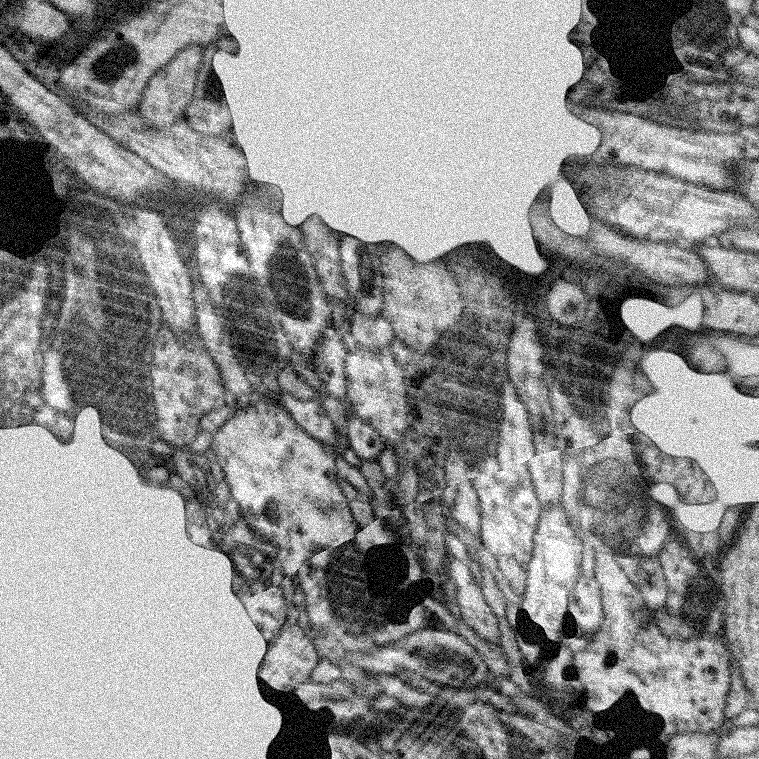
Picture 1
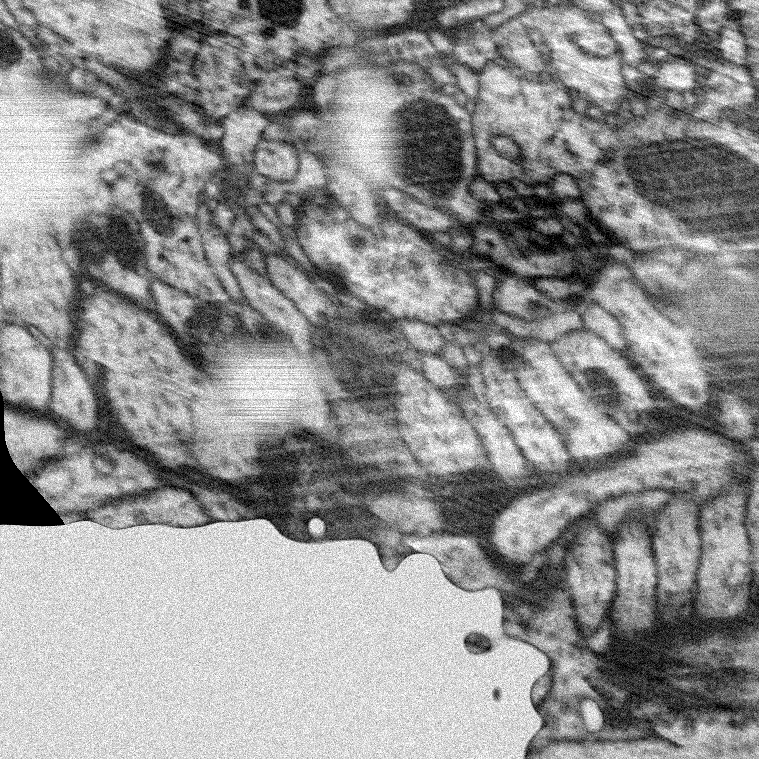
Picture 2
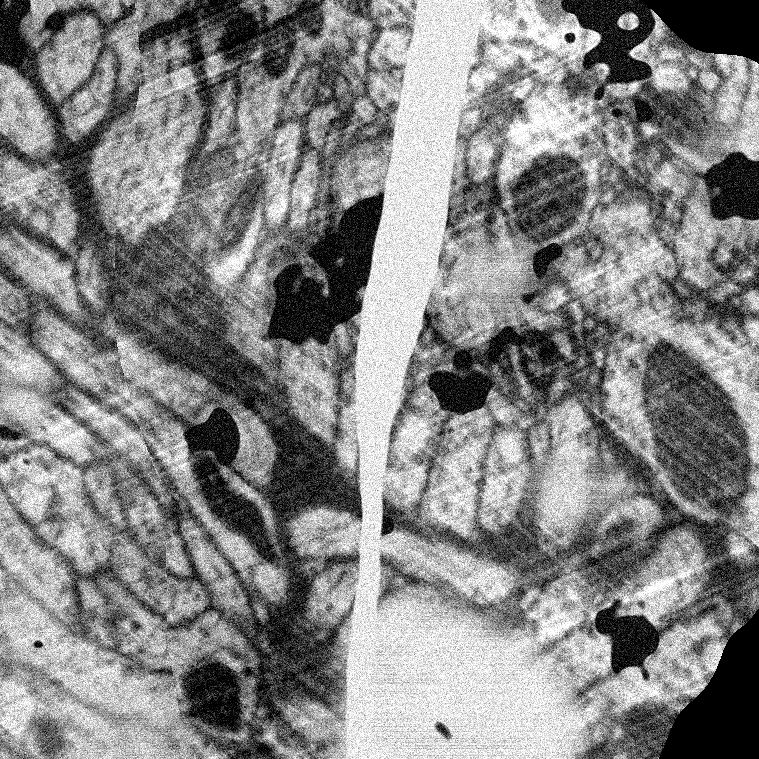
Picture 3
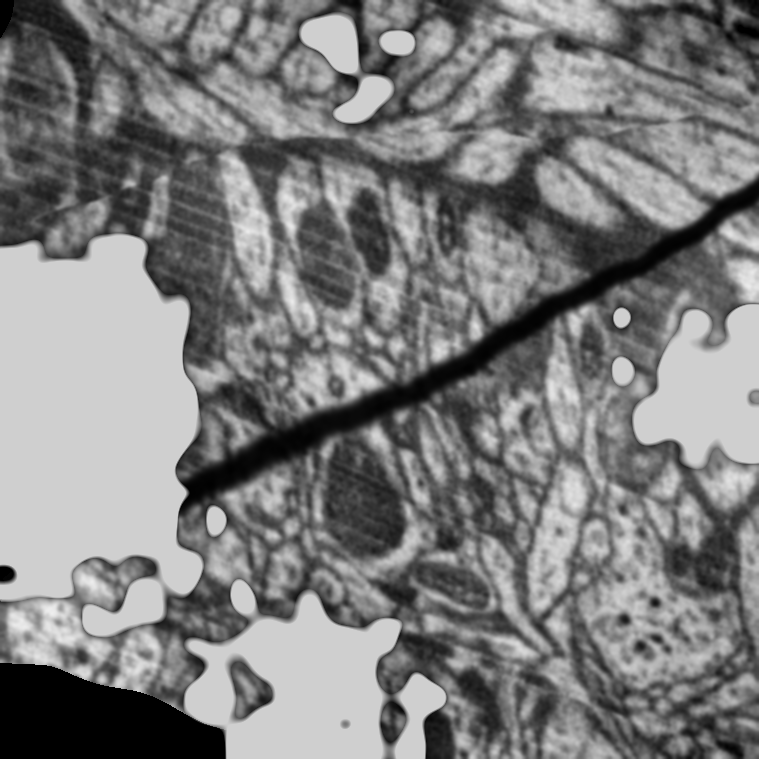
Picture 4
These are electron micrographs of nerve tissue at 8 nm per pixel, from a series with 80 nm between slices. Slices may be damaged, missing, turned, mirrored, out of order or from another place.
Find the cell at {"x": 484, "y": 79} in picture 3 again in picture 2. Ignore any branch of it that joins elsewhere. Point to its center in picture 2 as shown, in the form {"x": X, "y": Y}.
{"x": 276, "y": 160}

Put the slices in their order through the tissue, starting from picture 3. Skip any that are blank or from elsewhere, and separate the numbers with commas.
3, 2, 4, 1

